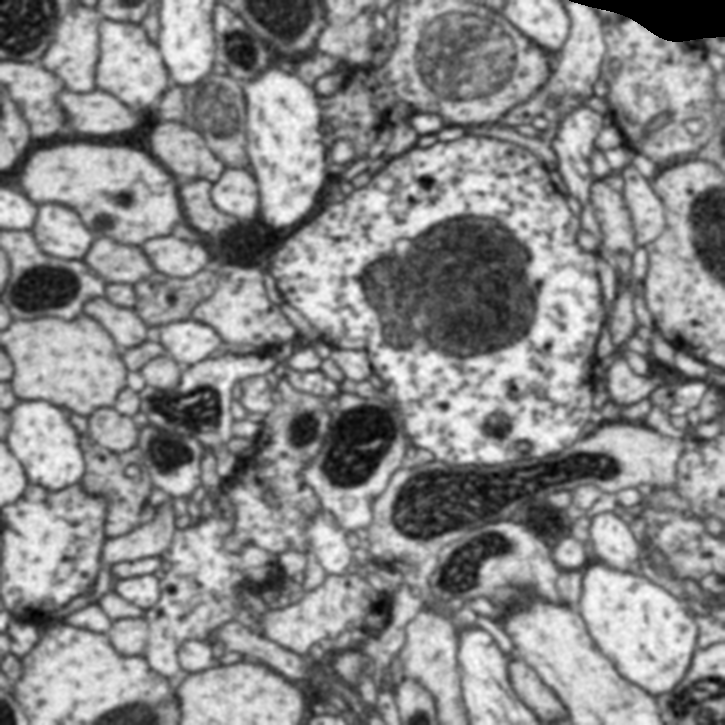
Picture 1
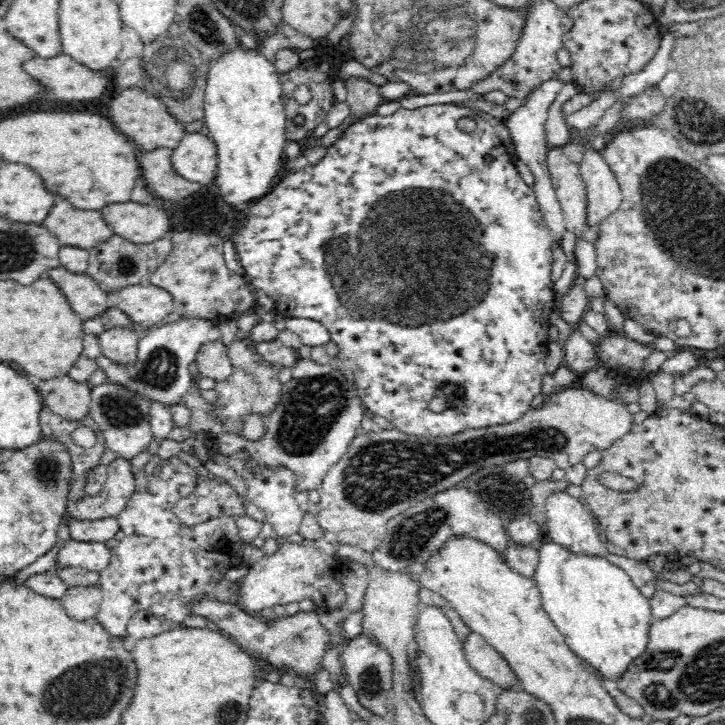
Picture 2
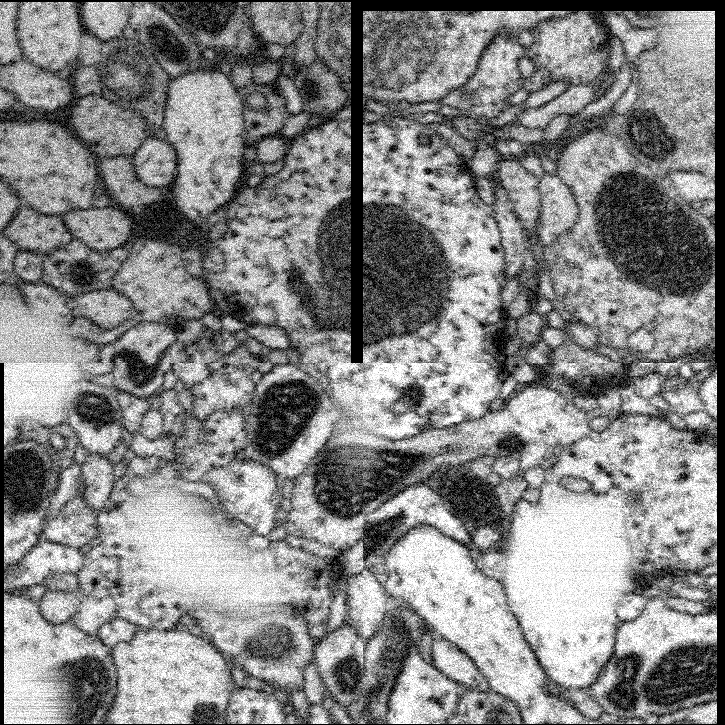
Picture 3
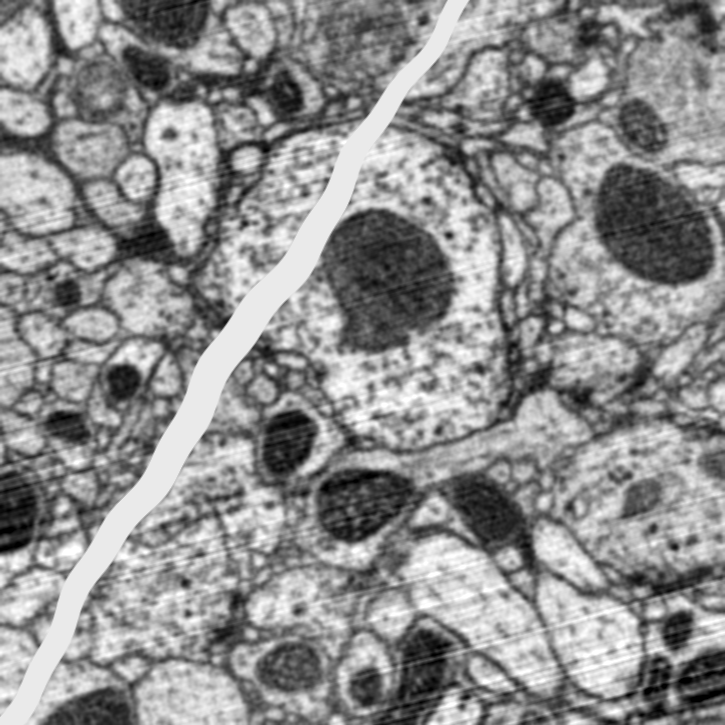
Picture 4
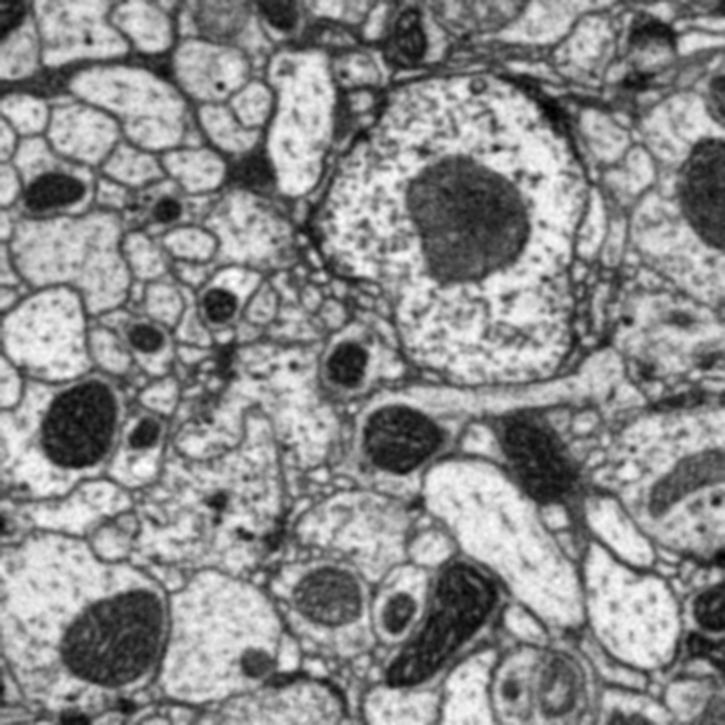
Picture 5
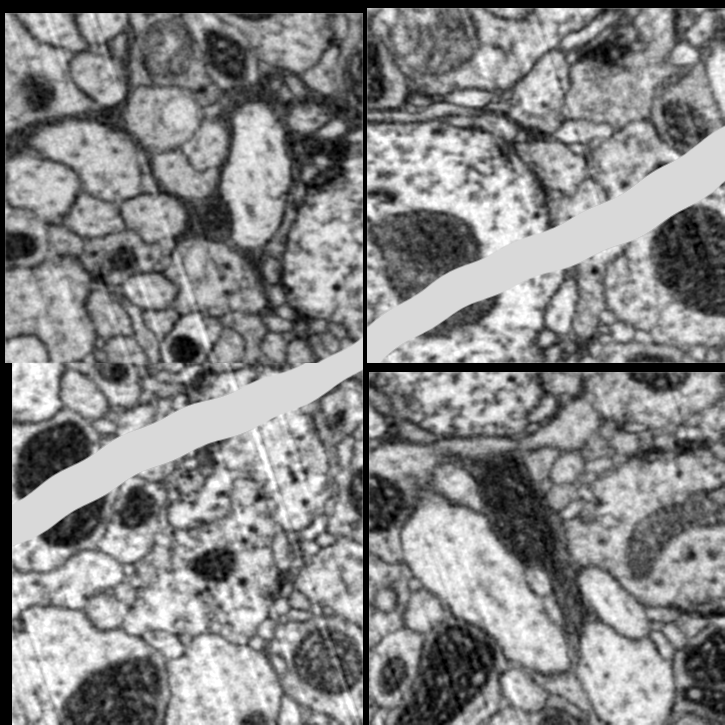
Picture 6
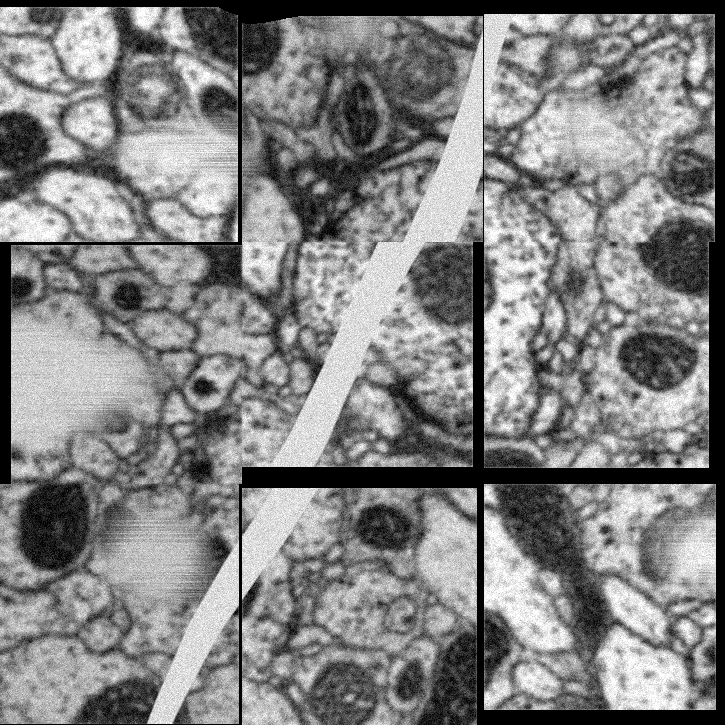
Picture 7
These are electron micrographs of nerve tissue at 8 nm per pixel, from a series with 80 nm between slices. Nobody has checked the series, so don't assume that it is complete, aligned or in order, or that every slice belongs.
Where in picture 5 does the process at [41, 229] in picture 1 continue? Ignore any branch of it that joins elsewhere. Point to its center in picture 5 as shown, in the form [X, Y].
[82, 133]

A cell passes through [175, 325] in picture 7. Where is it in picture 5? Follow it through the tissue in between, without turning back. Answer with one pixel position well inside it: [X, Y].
[189, 244]

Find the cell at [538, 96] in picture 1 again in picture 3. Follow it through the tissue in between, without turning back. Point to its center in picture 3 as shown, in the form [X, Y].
[486, 96]

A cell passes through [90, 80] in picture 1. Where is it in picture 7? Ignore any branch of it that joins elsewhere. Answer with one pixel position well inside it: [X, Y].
[32, 59]

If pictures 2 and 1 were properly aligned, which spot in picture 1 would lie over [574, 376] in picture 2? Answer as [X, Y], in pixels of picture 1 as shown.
[621, 406]

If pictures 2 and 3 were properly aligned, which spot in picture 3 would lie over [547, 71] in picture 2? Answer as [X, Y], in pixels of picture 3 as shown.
[504, 84]

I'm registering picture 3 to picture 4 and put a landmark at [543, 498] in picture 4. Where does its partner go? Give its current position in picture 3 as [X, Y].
[529, 492]

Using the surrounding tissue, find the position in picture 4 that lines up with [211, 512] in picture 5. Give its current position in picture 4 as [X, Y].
[169, 600]

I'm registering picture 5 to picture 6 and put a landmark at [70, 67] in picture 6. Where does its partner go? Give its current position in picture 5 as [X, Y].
[122, 14]

